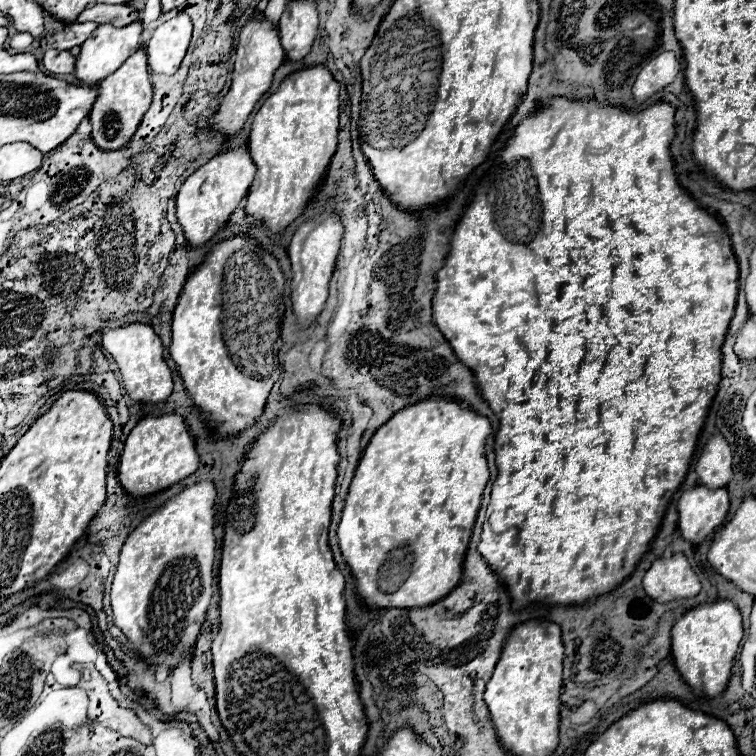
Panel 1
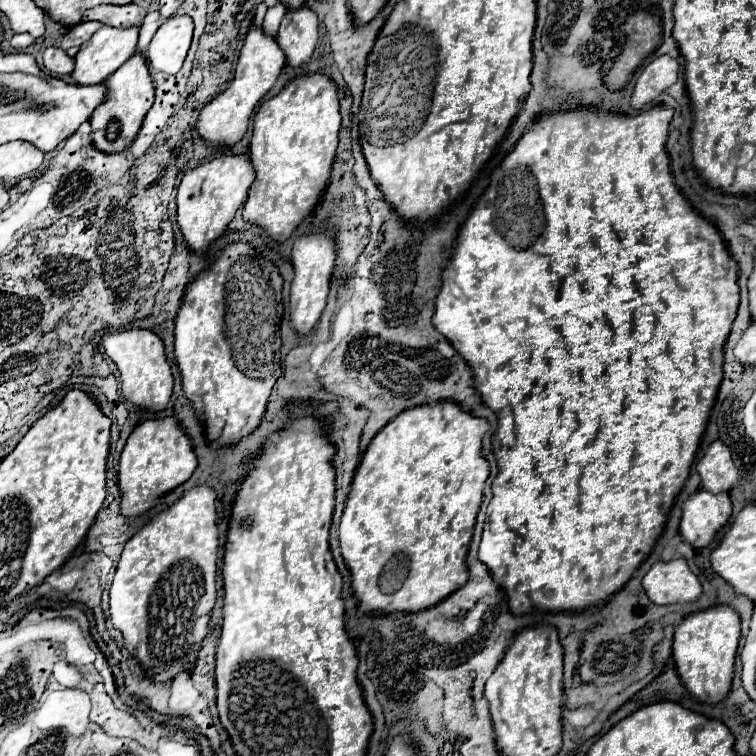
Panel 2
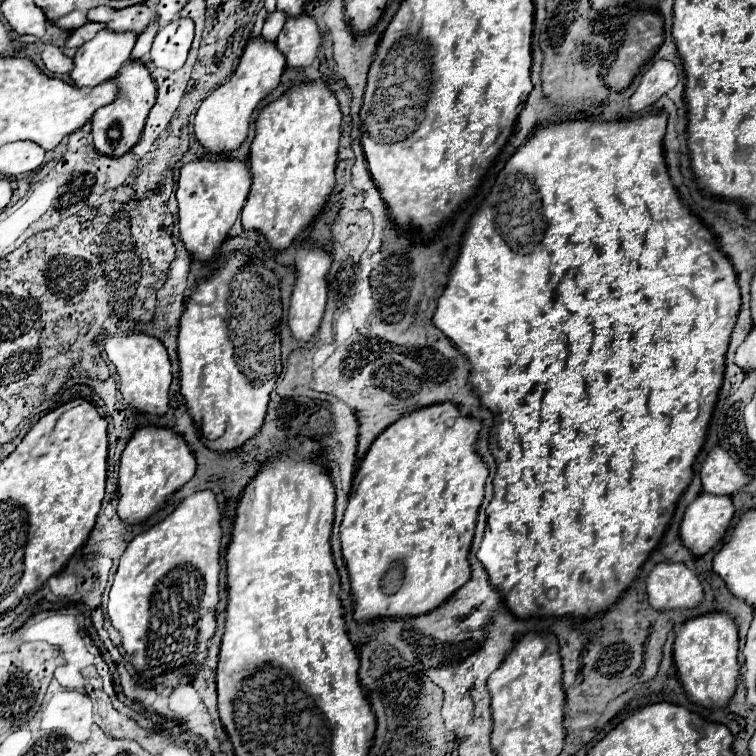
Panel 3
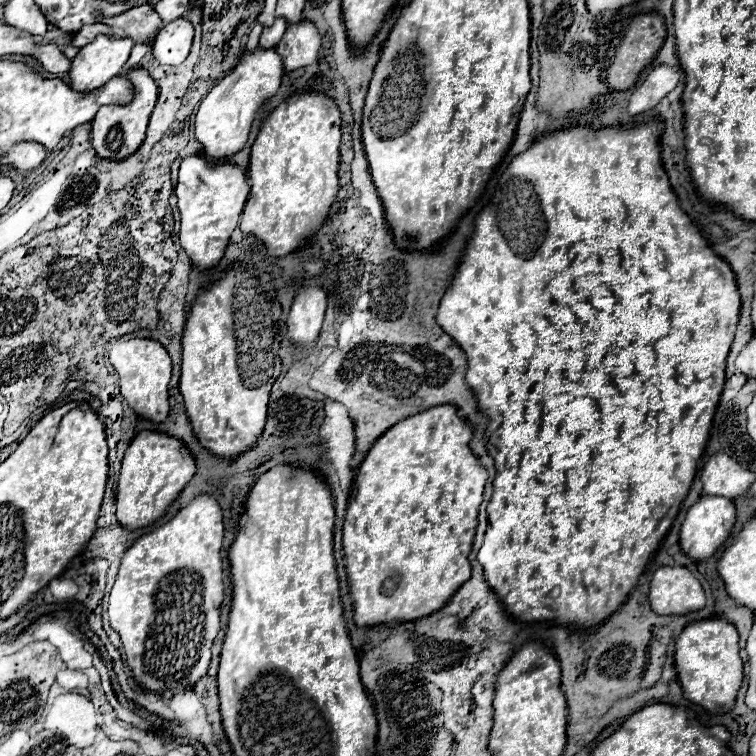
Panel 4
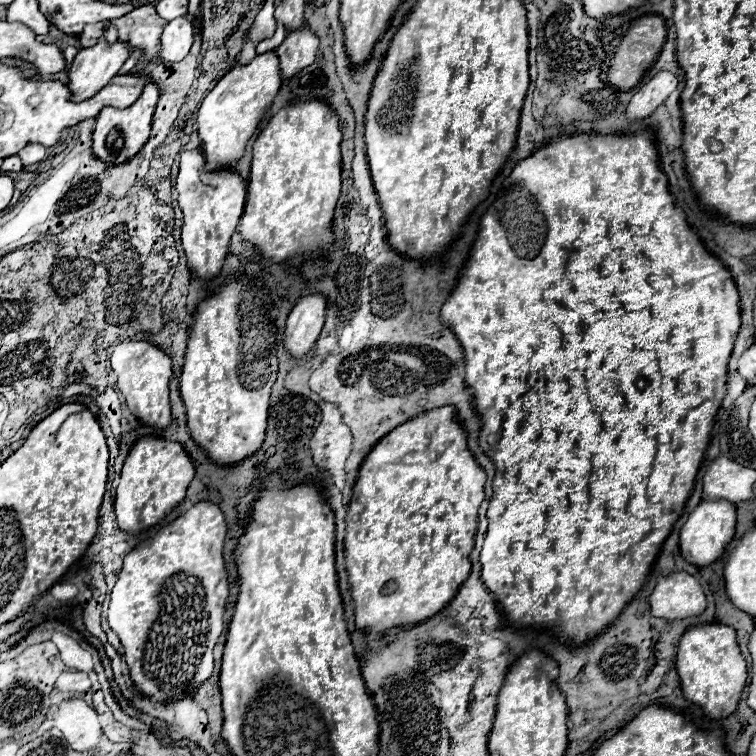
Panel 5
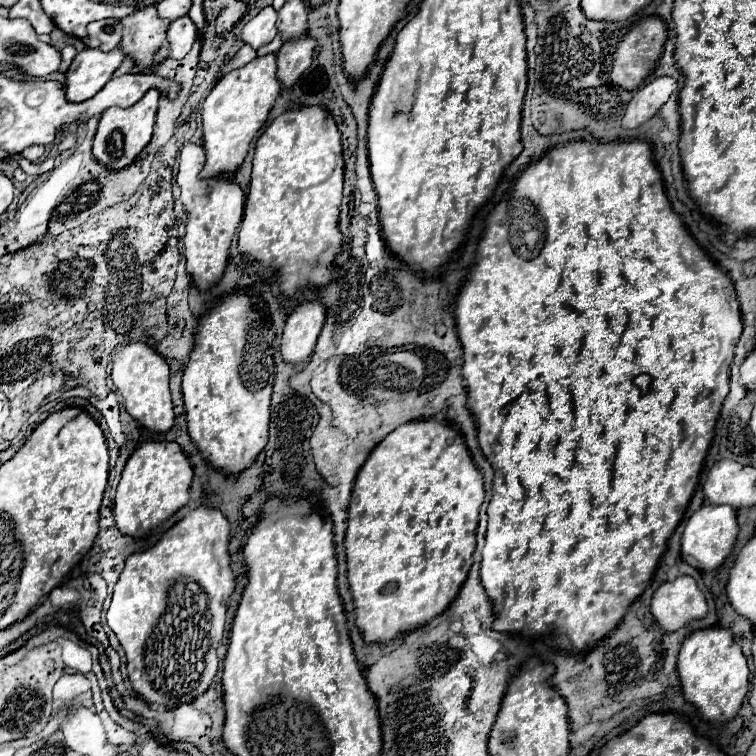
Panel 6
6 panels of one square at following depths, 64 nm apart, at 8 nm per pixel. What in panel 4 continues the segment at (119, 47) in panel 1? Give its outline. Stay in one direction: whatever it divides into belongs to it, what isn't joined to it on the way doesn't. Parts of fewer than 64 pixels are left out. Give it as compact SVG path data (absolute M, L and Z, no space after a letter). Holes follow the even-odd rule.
M96 36L94 42L80 48L70 68L70 86L78 92L90 92L118 76L126 64L134 40Z

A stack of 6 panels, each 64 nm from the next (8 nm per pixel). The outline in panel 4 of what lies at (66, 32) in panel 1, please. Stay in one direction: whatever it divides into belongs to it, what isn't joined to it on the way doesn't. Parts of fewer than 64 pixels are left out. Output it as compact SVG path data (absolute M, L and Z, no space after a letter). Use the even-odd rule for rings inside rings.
M96 22L96 24L86 24L86 26L82 26L82 28L74 34L72 46L82 48L82 46L90 44L98 34L108 34L108 36L112 36L112 28L106 26L106 24L100 24L100 22Z

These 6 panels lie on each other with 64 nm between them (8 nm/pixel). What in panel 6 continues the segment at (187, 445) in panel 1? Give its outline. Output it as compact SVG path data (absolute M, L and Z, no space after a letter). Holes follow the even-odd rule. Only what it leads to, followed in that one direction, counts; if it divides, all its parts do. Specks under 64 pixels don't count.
M144 442L128 458L114 498L114 518L120 532L144 538L176 510L188 504L192 466L176 442Z

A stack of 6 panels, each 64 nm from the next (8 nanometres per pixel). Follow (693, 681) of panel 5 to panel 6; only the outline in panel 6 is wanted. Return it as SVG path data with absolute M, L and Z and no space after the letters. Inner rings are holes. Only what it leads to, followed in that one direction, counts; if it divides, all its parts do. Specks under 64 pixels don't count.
M712 626L692 632L682 642L676 670L680 676L684 698L698 708L704 720L728 722L736 716L748 690L750 670L746 666L746 656L734 642L734 636L728 628Z

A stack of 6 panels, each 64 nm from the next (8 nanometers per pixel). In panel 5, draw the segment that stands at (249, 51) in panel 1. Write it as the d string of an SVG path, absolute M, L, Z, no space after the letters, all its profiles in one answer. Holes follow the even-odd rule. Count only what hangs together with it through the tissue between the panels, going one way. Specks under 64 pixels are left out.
M264 52L244 66L234 66L202 100L198 108L198 138L202 140L208 172L230 168L242 158L250 136L276 98L280 84L282 76L278 72L278 56L274 56L274 52Z

